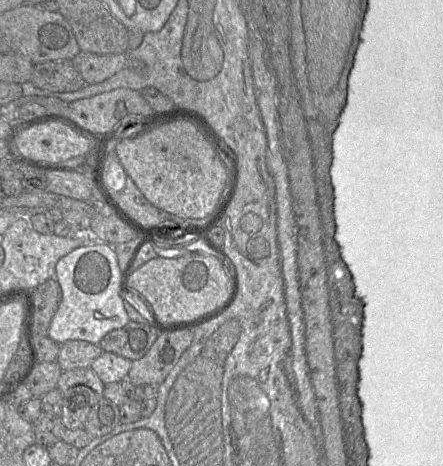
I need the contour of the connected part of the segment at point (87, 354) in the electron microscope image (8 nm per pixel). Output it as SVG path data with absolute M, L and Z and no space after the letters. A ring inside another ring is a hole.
M71 340L59 345L60 350L56 362L62 371L88 368L102 353L99 344L84 340Z

